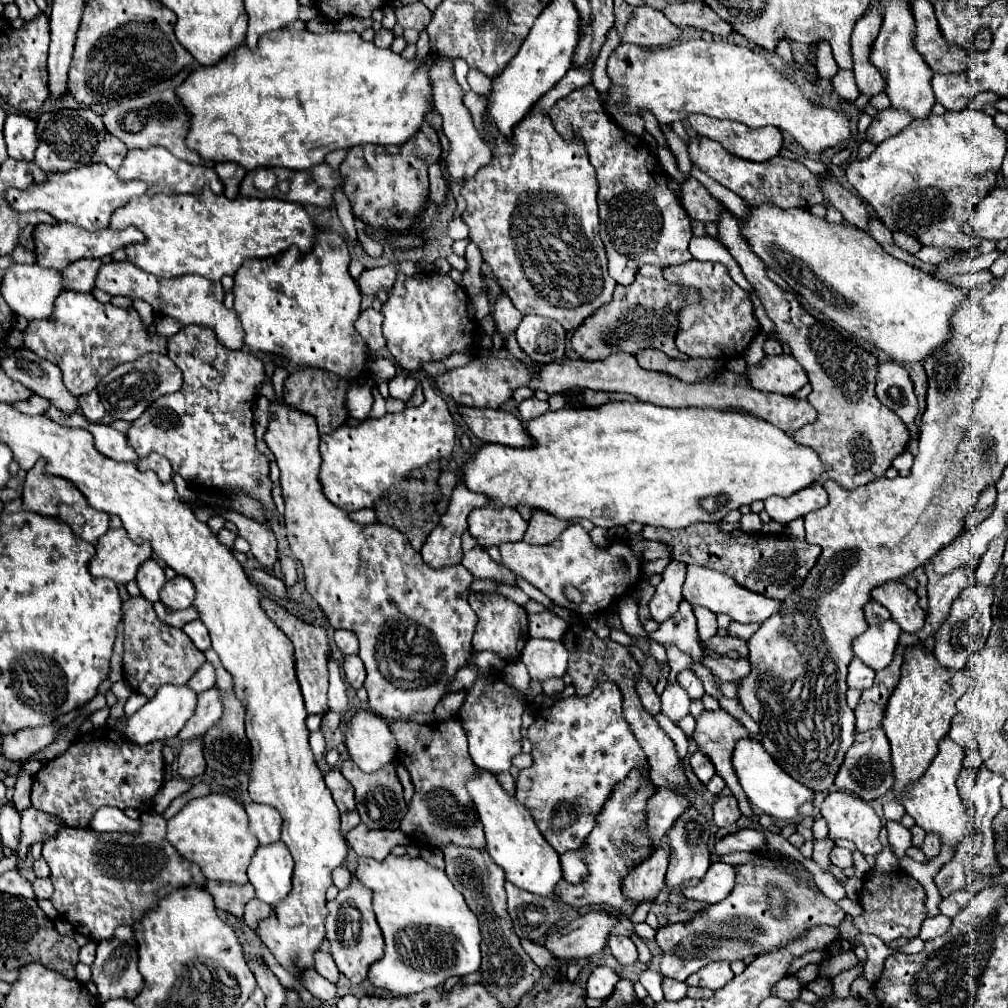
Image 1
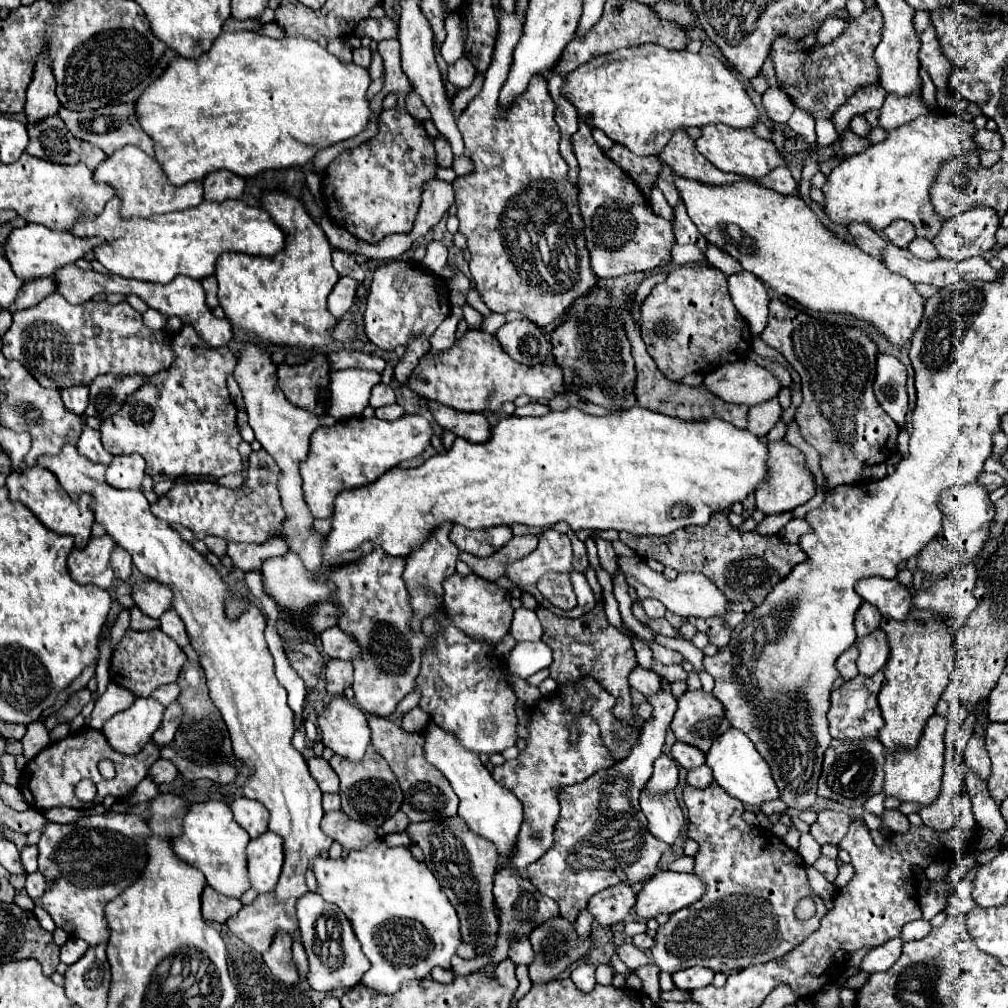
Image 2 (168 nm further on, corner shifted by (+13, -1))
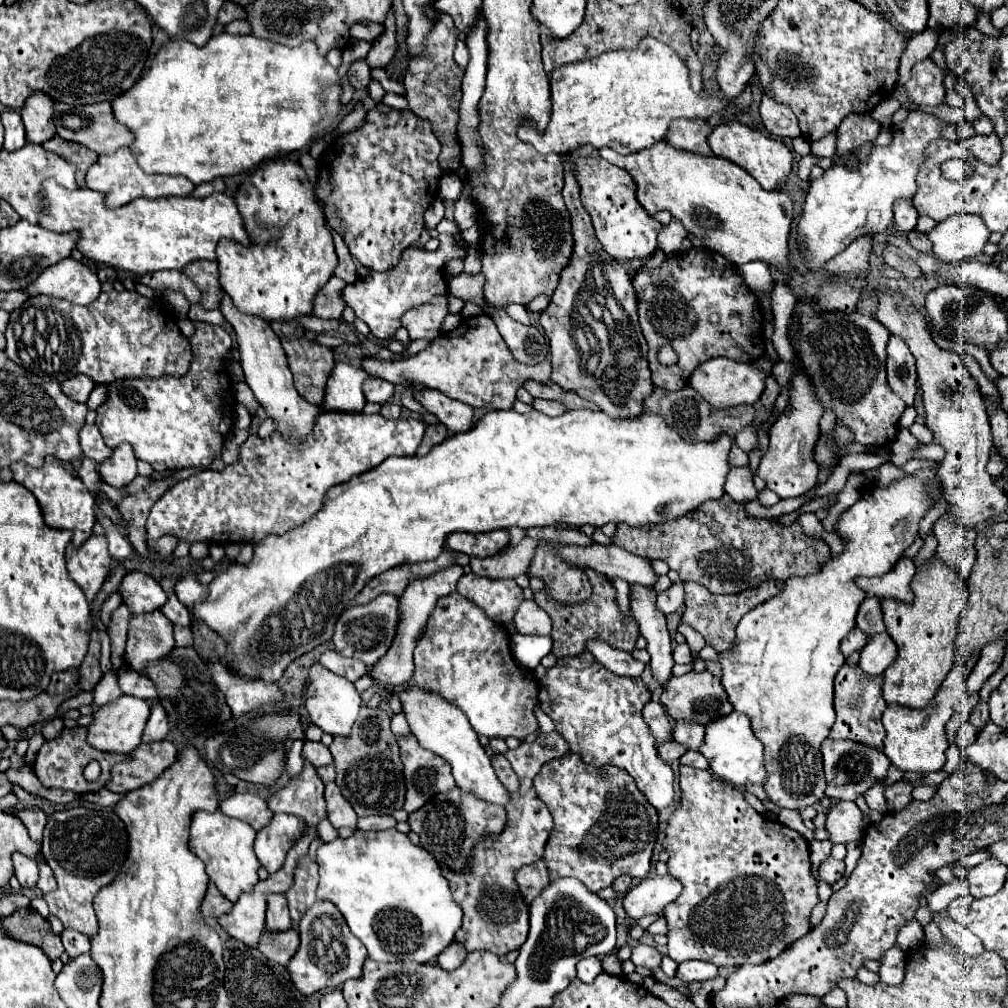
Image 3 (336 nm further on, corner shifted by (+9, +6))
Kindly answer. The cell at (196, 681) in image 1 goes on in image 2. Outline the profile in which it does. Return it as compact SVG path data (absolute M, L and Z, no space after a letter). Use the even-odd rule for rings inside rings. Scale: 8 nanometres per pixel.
M175 682L167 684L167 686L161 686L159 690L155 690L155 694L151 694L151 698L159 700L163 706L169 706L177 696L179 696L179 686Z

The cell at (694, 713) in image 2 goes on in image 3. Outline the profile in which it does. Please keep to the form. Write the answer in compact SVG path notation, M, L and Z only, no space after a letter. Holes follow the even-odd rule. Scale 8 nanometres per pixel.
M701 671L701 673L687 673L681 677L673 677L671 683L665 687L663 695L661 695L661 703L665 705L667 713L675 719L675 721L693 721L699 725L707 725L713 723L725 715L729 715L733 711L731 703L727 701L727 693L723 691L721 683L717 677L713 677L709 671Z

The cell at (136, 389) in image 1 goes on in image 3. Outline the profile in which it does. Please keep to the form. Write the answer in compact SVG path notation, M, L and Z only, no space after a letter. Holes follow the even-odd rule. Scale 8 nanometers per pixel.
M95 385L95 389L89 395L87 407L89 409L97 409L99 405L103 405L107 401L107 395L109 395L109 387L107 385Z

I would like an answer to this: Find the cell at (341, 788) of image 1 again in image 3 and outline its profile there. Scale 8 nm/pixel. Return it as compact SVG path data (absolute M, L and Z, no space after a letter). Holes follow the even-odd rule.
M305 739L305 745L303 745L303 757L309 763L313 763L315 767L327 767L327 765L333 763L333 757L323 743L313 743L313 741L307 741L307 739Z

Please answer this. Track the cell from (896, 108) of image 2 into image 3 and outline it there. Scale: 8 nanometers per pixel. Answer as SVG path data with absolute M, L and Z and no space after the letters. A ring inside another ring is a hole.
M925 59L913 67L911 79L903 85L909 101L917 107L937 107L945 101L943 71L931 61Z

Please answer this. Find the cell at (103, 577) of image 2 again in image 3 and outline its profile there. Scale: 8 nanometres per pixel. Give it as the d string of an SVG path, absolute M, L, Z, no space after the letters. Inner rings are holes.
M93 535L81 547L69 543L65 557L71 579L79 583L87 599L93 601L111 573L111 555L107 551L105 535Z

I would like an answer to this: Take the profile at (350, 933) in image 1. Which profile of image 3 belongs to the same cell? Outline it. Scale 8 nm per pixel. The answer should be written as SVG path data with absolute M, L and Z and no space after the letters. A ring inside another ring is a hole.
M315 901L299 921L301 947L295 953L295 959L289 963L291 981L303 995L311 995L321 989L333 989L343 985L351 977L363 973L363 963L367 959L367 949L359 939L349 931L347 921L341 911L331 901Z

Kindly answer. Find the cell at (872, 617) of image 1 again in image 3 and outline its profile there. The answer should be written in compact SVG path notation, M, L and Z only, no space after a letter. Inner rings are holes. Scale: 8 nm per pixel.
M865 597L863 599L859 613L857 613L857 627L867 635L875 635L875 633L885 631L881 601L877 597Z

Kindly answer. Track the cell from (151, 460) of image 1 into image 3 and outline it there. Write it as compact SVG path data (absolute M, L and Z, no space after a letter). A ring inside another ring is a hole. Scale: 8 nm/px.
M121 443L111 459L99 465L99 475L105 483L113 487L125 487L137 477L137 457L129 443Z

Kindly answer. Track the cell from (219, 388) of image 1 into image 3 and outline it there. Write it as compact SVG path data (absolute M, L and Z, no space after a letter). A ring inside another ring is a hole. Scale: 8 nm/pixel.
M193 321L195 333L189 339L193 347L193 361L189 365L189 371L183 377L163 375L159 379L123 379L119 383L109 385L109 399L103 403L103 407L97 409L97 421L105 443L115 449L119 443L131 443L137 459L147 461L155 471L179 471L183 467L209 467L213 459L221 457L225 439L229 431L233 429L235 417L233 417L233 389L227 375L227 359L225 355L231 353L233 341L229 333L211 323Z

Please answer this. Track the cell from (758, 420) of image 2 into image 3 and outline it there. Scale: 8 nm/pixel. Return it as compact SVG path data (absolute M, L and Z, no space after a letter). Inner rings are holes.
M751 423L747 429L739 431L739 435L735 435L735 443L745 451L755 449L757 447L757 435L753 431L755 431L755 423Z

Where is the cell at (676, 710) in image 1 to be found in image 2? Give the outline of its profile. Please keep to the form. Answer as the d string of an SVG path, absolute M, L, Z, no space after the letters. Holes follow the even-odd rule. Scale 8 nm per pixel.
M637 666L637 668L629 674L627 680L629 680L629 686L631 686L631 688L639 690L639 692L645 694L645 696L651 696L653 692L657 692L657 690L661 688L659 676L657 676L655 672L651 672L651 670L641 668L641 666Z

